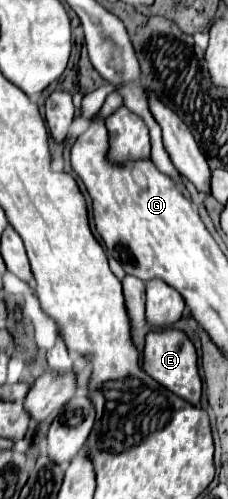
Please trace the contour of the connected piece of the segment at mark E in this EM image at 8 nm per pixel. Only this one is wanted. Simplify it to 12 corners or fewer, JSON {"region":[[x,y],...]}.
{"region":[[150,331],[142,367],[196,405],[202,379],[184,331]]}

